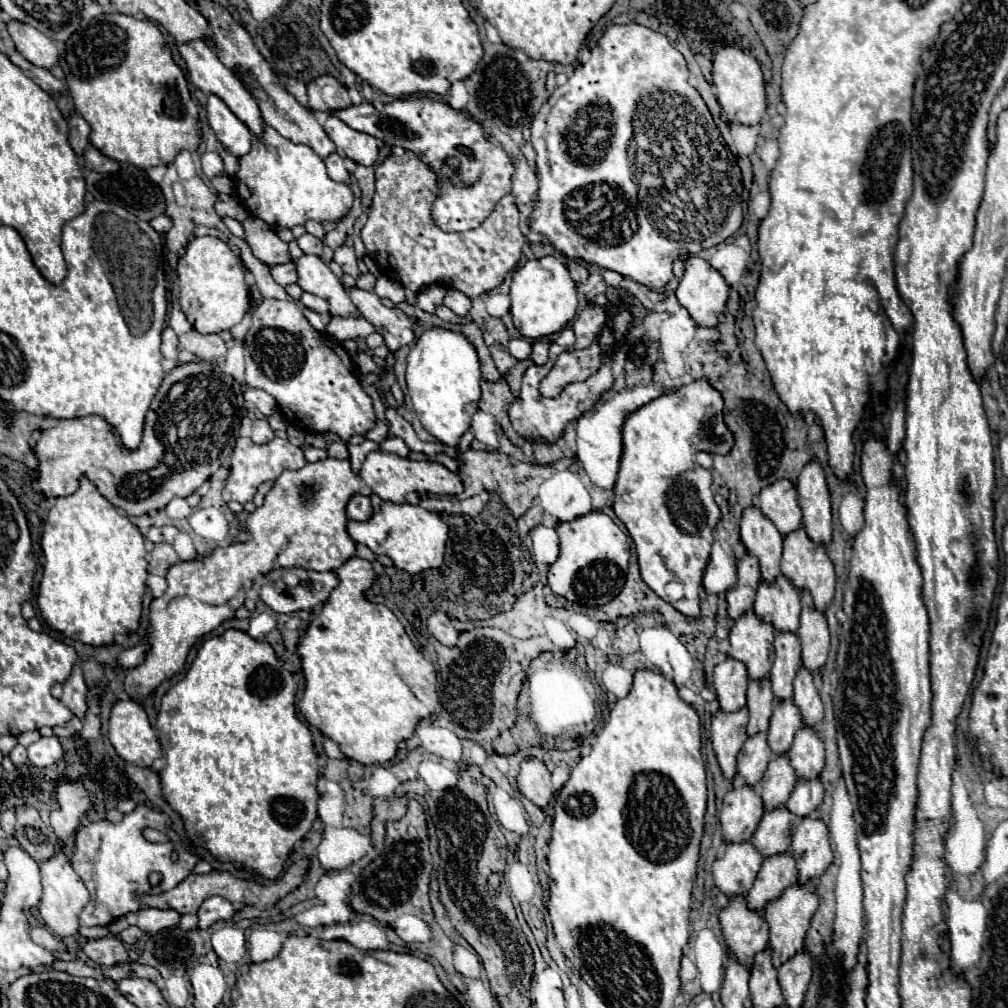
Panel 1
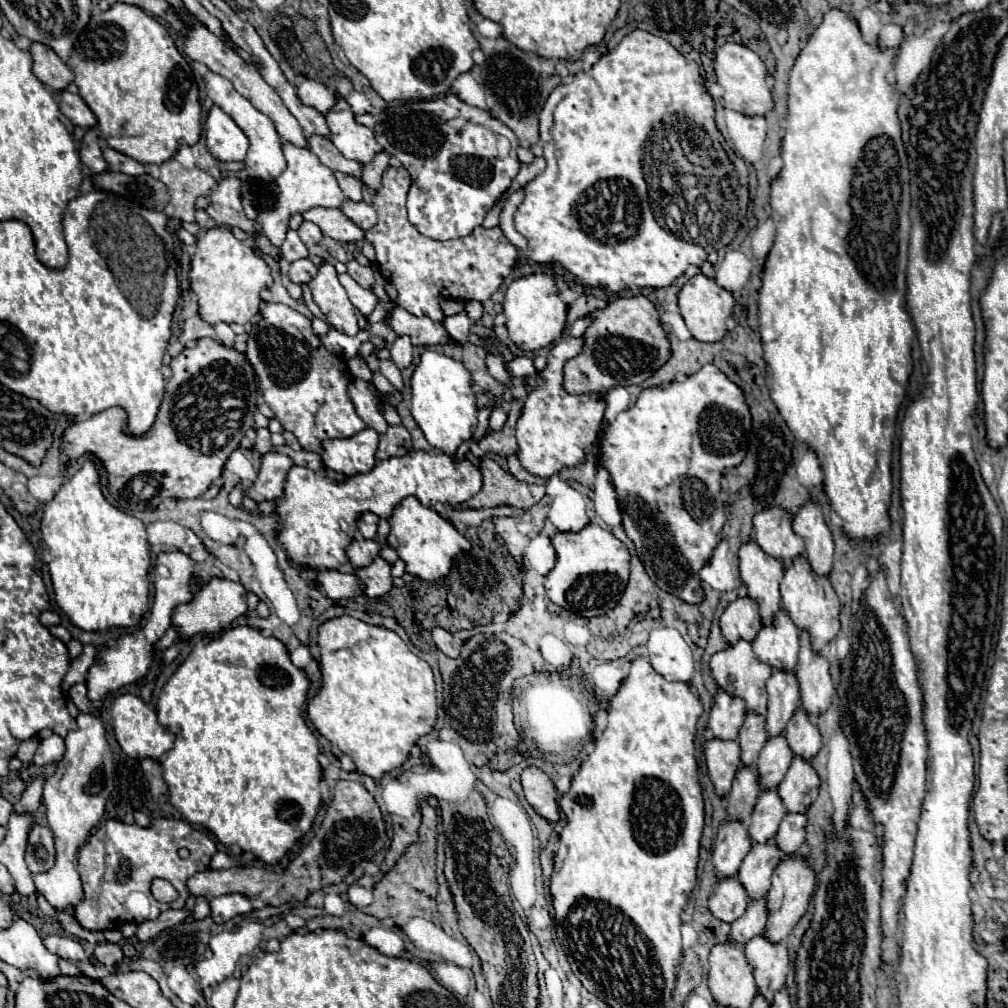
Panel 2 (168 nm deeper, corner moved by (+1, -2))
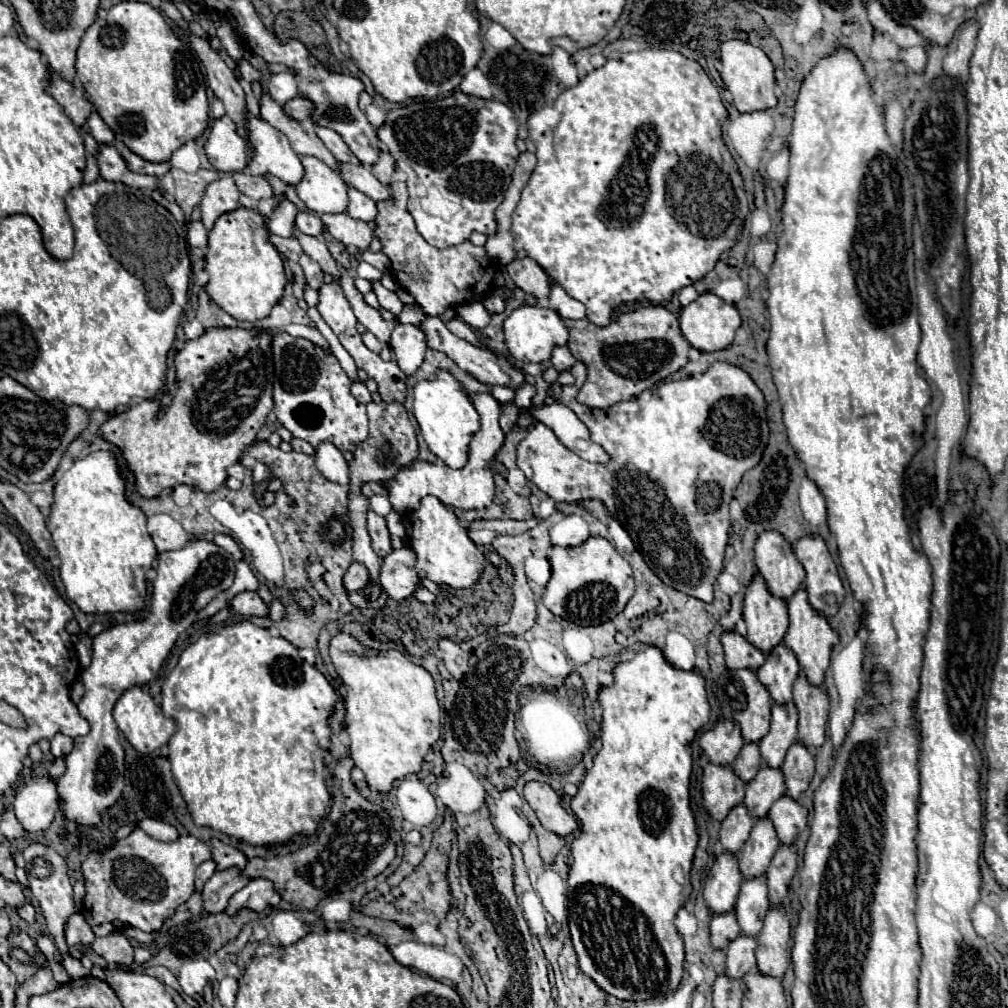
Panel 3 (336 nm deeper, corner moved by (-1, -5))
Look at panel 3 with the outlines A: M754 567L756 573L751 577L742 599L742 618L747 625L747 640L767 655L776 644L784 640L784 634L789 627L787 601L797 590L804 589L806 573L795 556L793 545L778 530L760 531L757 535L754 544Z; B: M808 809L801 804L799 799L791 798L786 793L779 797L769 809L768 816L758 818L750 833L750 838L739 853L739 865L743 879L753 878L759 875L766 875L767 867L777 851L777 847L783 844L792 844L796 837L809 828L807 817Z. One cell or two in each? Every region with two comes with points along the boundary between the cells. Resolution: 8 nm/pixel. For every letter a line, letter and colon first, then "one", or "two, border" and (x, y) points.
A: two, border (756, 571), (764, 578), (768, 589), (786, 601)
B: two, border (768, 816), (774, 826), (776, 836), (782, 842)

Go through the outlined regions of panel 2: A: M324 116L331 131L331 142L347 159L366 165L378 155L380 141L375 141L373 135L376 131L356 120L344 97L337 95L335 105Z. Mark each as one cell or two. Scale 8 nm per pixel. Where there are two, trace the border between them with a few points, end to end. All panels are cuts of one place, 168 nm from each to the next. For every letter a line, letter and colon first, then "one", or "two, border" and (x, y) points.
A: one

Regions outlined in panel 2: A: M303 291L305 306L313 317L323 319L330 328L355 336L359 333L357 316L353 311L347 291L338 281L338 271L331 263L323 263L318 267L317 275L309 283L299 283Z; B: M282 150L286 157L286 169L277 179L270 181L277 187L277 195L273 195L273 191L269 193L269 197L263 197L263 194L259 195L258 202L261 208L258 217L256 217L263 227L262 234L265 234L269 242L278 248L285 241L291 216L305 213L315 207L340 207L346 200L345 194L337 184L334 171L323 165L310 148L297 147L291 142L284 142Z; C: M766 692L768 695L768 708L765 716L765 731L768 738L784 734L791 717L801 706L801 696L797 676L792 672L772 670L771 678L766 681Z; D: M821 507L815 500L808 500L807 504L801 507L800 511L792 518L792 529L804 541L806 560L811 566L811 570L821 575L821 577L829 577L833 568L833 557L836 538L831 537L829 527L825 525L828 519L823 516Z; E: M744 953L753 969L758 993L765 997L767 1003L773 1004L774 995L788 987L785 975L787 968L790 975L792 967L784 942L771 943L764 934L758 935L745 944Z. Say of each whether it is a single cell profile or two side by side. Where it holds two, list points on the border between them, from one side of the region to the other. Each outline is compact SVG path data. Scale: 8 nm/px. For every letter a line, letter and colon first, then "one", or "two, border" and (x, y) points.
A: two, border (308, 284), (312, 300), (327, 321)
B: one
C: one
D: one
E: one

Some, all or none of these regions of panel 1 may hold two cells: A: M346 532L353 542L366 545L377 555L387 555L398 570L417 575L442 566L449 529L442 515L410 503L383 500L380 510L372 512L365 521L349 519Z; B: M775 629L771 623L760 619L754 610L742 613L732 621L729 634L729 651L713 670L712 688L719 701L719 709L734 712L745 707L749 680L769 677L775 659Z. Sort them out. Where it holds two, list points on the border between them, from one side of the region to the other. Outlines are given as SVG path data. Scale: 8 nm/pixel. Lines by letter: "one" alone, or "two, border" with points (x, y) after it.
A: one
B: two, border (726, 655), (739, 660), (745, 666), (749, 679)

